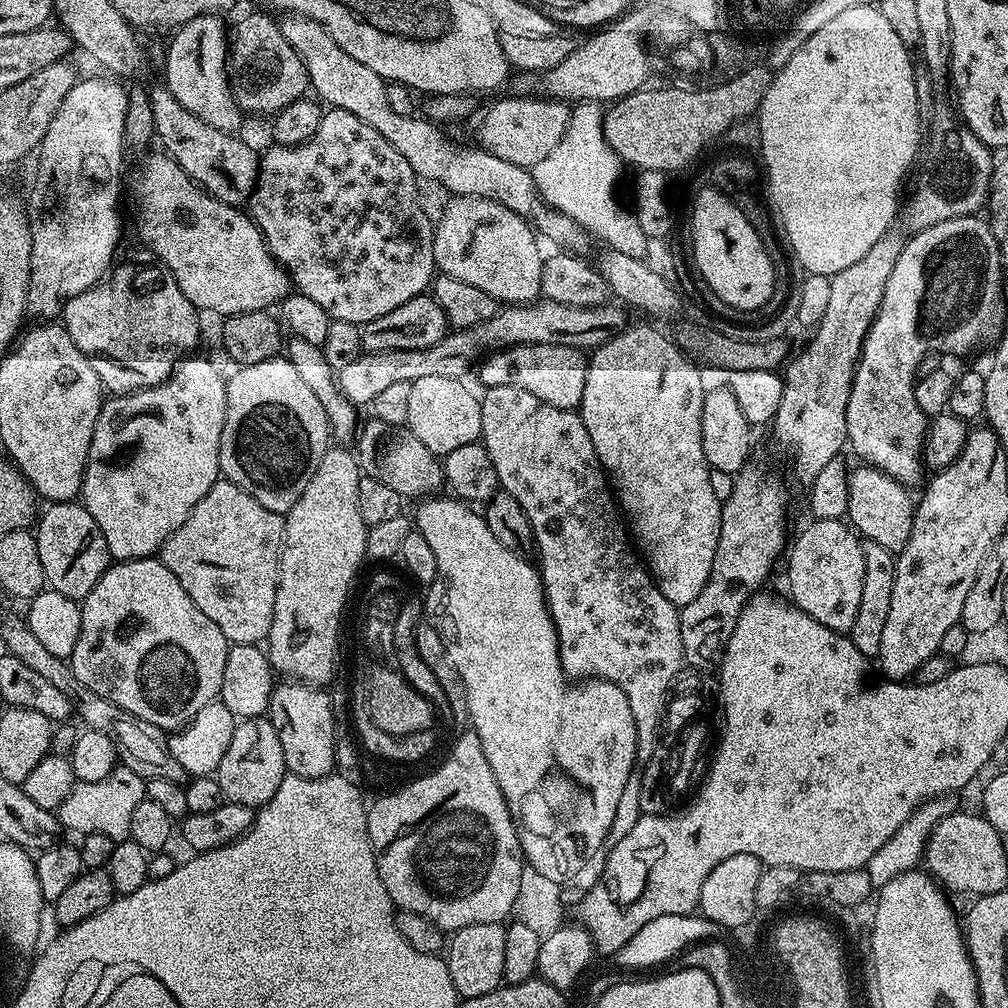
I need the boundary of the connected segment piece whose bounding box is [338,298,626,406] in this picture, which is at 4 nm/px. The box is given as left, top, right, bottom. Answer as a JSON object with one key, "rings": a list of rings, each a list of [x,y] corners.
{"rings":[[[537,299],[535,302],[504,306],[490,322],[473,328],[452,330],[436,345],[426,349],[390,349],[385,352],[365,351],[350,366],[339,369],[340,393],[357,406],[371,405],[382,390],[397,382],[413,384],[418,378],[441,377],[459,380],[489,350],[510,348],[513,344],[561,344],[581,350],[595,350],[625,327],[623,307],[609,302],[598,306],[566,306],[562,302]]]}

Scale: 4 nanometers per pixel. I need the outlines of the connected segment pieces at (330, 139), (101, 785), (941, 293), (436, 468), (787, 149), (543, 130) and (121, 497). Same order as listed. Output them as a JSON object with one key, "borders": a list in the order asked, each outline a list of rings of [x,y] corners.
{"borders":[[[[329,107],[325,111],[322,122],[318,122],[318,130],[314,130],[312,137],[301,144],[277,144],[262,152],[260,156],[260,173],[256,179],[256,189],[252,191],[252,198],[246,205],[246,211],[252,217],[252,221],[258,226],[258,230],[264,235],[266,246],[270,254],[288,274],[289,281],[294,285],[295,291],[301,296],[318,302],[322,310],[333,320],[350,322],[365,326],[390,314],[392,310],[398,309],[404,302],[410,301],[415,296],[423,296],[429,291],[430,285],[437,275],[436,263],[434,262],[434,231],[433,217],[428,217],[424,204],[420,201],[420,188],[418,177],[414,170],[410,170],[410,162],[374,130],[374,126],[366,126],[362,118],[350,114],[350,110]]],[[[118,764],[111,775],[107,776],[101,782],[78,782],[72,788],[70,794],[62,806],[57,809],[56,813],[63,829],[74,832],[80,832],[79,835],[85,836],[90,833],[105,834],[106,837],[117,842],[129,839],[129,830],[131,823],[131,815],[138,806],[138,802],[146,798],[146,782],[140,775],[134,773],[129,767]]],[[[976,214],[950,218],[950,222],[938,222],[938,226],[924,228],[905,243],[898,254],[898,262],[894,262],[894,270],[890,270],[882,306],[866,334],[860,363],[856,365],[850,402],[846,406],[848,444],[864,459],[861,461],[865,465],[882,470],[905,486],[913,486],[920,480],[927,436],[928,418],[914,401],[915,383],[924,355],[927,352],[953,352],[960,356],[978,347],[983,340],[991,341],[1002,328],[1006,266],[991,228],[980,218]]],[[[375,418],[363,421],[358,435],[355,437],[354,455],[360,462],[360,471],[370,478],[378,478],[386,486],[398,490],[402,498],[416,496],[424,498],[429,494],[436,494],[445,487],[444,470],[441,461],[414,434],[407,426],[387,424]]],[[[865,6],[863,8],[851,8],[850,10],[842,10],[842,14],[838,14],[838,18],[833,18],[831,22],[826,22],[826,26],[822,26],[822,30],[818,30],[818,34],[814,34],[809,40],[804,43],[804,45],[799,48],[799,50],[794,54],[794,58],[790,58],[790,62],[786,62],[780,67],[780,69],[773,75],[770,86],[766,90],[766,94],[762,98],[760,103],[760,110],[758,113],[758,121],[761,126],[761,142],[758,149],[758,155],[764,159],[764,168],[762,164],[762,172],[768,175],[768,196],[772,199],[772,208],[774,211],[780,215],[779,227],[782,229],[783,239],[786,241],[788,239],[787,247],[790,249],[792,247],[792,252],[796,255],[795,263],[805,269],[805,273],[814,276],[826,276],[832,277],[834,274],[838,274],[842,270],[846,270],[846,266],[854,266],[854,262],[858,262],[862,258],[866,258],[866,252],[870,250],[870,246],[874,246],[874,242],[878,242],[878,238],[885,236],[887,232],[893,227],[892,219],[896,216],[896,203],[900,200],[900,183],[904,180],[904,175],[908,172],[908,167],[912,163],[915,165],[918,160],[918,153],[922,148],[922,140],[920,144],[920,129],[922,129],[922,123],[919,118],[919,106],[918,106],[918,90],[916,89],[916,73],[917,69],[912,68],[912,55],[913,53],[909,48],[902,42],[902,38],[898,38],[898,34],[894,34],[894,29],[886,23],[886,18],[882,18],[879,7],[876,6]]],[[[508,96],[505,100],[490,105],[488,117],[480,124],[479,147],[498,158],[504,158],[506,162],[514,162],[514,166],[522,166],[529,170],[538,162],[542,162],[542,158],[546,158],[546,154],[550,154],[550,150],[554,150],[554,146],[558,146],[558,142],[562,140],[562,134],[566,132],[568,125],[570,108],[563,100],[540,96]]],[[[196,358],[185,359],[165,384],[105,399],[90,442],[82,503],[90,518],[98,522],[113,561],[155,557],[166,538],[190,518],[194,506],[221,479],[220,443],[228,409],[226,376],[210,361],[192,359]]]]}

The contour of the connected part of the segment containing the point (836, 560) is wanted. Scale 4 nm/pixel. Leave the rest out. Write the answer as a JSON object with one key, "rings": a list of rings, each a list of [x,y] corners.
{"rings":[[[813,519],[811,523],[797,534],[786,552],[787,595],[814,622],[841,634],[851,633],[858,606],[862,606],[862,582],[866,574],[861,537],[843,519]]]}

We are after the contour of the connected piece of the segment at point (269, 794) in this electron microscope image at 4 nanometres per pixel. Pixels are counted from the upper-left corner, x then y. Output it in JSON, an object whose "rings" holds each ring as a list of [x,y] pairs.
{"rings":[[[255,716],[239,721],[234,738],[230,738],[230,750],[226,750],[222,766],[218,766],[215,774],[218,786],[222,786],[225,801],[259,810],[270,802],[270,798],[274,798],[274,794],[278,794],[278,786],[282,786],[285,775],[282,742],[278,742],[271,719]]]}

